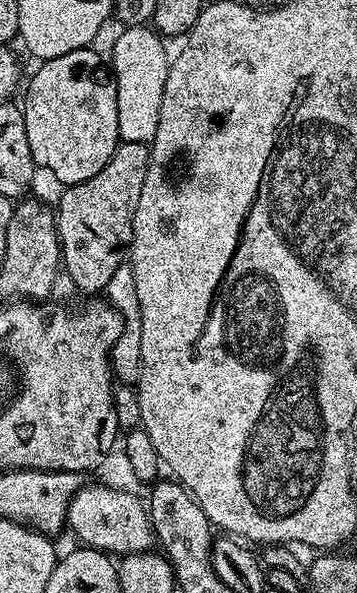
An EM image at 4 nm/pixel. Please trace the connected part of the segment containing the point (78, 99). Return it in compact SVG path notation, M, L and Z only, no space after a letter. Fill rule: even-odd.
M93 48L44 59L25 94L25 131L38 167L50 170L65 186L91 180L115 152L119 136L119 100L113 71Z

